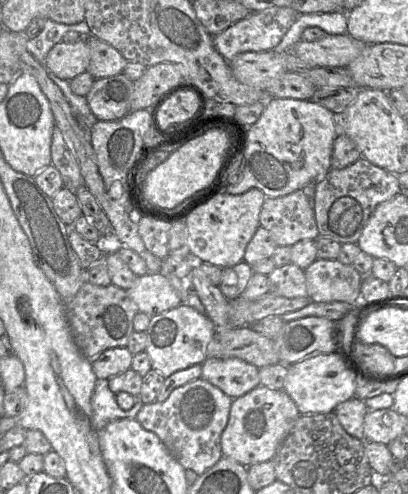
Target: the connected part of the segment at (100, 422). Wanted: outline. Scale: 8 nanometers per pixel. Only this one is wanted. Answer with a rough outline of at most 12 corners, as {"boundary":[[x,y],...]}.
{"boundary":[[98,379],[91,399],[92,426],[134,419],[145,405],[139,399],[122,410],[108,379]]}

